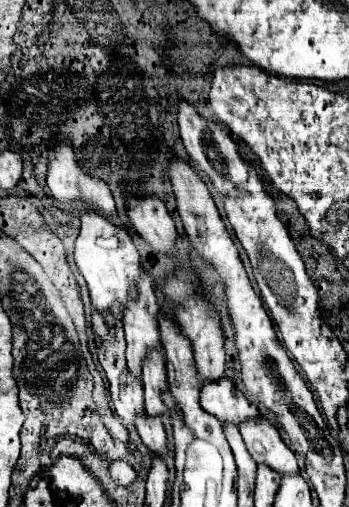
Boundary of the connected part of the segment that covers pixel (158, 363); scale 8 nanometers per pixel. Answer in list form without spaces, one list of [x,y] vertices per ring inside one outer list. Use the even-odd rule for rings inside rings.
[[[149,350],[147,358],[143,360],[143,378],[141,378],[143,380],[143,390],[145,390],[145,410],[149,414],[169,414],[167,406],[161,400],[161,392],[165,390],[165,378],[167,378],[167,372],[165,372],[163,350]]]

